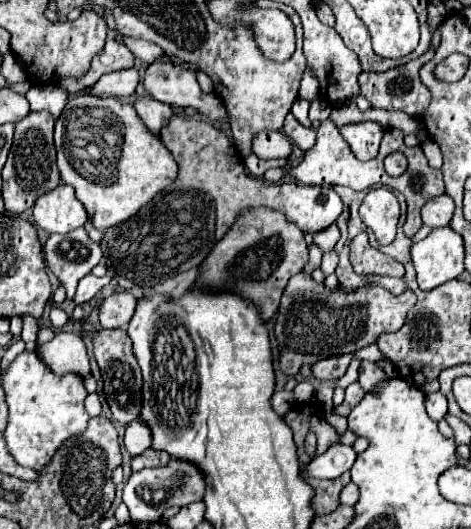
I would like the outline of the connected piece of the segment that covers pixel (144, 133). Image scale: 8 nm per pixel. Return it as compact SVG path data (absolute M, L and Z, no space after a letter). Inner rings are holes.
M76 94L56 120L54 142L58 150L60 180L74 186L76 198L84 204L90 222L100 232L130 220L144 204L148 204L148 200L152 200L152 196L168 184L174 184L178 164L158 138L160 128L164 128L170 118L172 108L152 100L152 96L138 98L132 108L118 98L90 98Z

